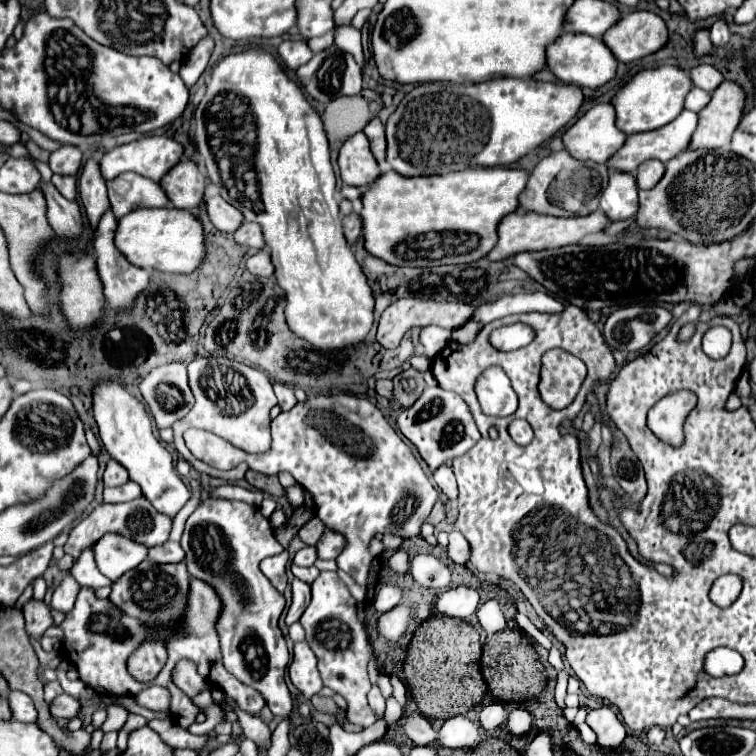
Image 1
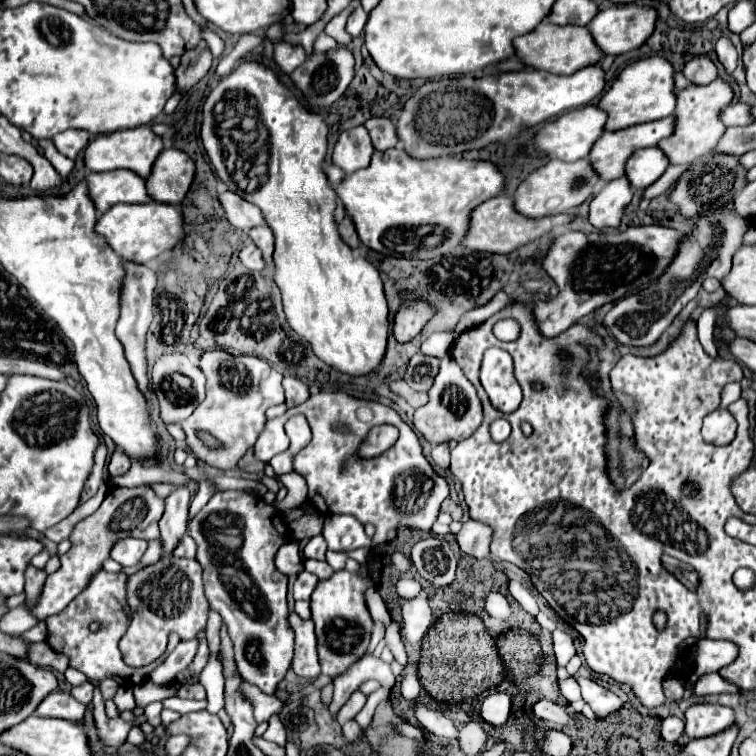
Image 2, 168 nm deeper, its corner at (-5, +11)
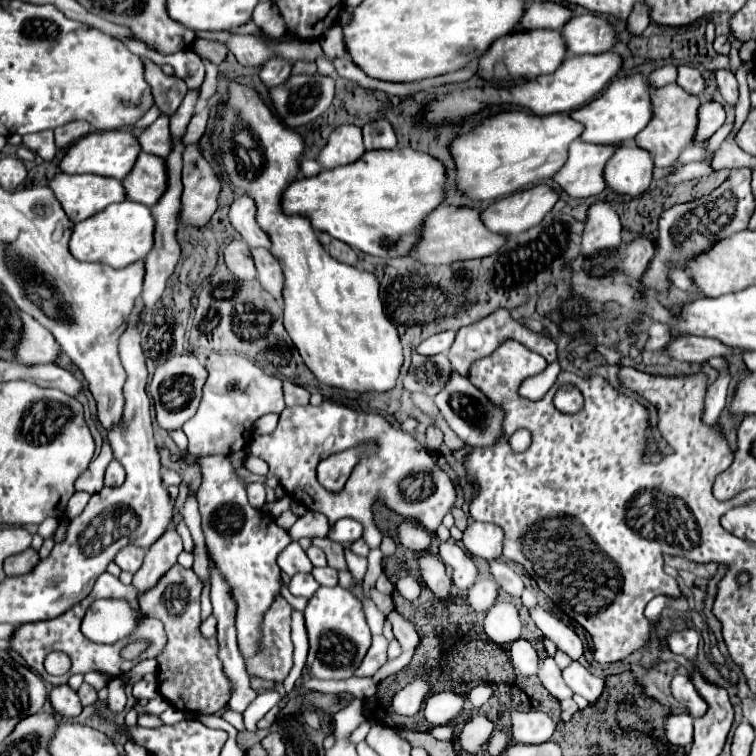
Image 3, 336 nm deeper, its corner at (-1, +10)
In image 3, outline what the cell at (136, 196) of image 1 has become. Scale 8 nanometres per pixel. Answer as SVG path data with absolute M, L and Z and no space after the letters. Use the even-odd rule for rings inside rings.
M58 173L50 187L72 221L84 221L112 203L126 201L122 181L102 175Z

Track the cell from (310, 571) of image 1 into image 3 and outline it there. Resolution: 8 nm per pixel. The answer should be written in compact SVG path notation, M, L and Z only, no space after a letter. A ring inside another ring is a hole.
M324 567L324 569L312 569L314 579L324 585L324 587L336 587L338 585L338 573L332 567Z

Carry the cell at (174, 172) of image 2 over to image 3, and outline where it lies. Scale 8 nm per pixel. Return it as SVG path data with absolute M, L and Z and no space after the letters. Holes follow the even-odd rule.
M142 153L134 165L134 171L122 181L128 201L142 205L156 205L168 187L166 161L158 155Z

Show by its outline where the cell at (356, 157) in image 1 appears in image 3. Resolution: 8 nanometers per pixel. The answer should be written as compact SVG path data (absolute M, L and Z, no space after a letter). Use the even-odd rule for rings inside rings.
M342 125L332 131L326 147L320 151L318 161L324 169L336 169L342 165L350 165L364 155L362 131L356 125Z

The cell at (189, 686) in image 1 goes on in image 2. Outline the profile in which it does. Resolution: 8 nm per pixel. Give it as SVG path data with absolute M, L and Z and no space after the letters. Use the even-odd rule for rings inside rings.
M198 640L180 642L174 648L174 652L170 652L168 658L150 672L150 680L154 684L170 684L172 680L176 680L176 676L190 666L190 662L196 654L196 648L198 648Z

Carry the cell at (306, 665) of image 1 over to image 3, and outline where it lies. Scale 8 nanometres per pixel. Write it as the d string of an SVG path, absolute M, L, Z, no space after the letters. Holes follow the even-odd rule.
M278 597L262 621L262 653L246 661L246 669L254 677L282 683L292 669L292 607Z

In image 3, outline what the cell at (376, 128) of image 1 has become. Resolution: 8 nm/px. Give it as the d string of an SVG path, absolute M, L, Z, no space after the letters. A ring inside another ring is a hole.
M386 119L372 121L362 127L364 133L364 145L366 149L394 149L396 147L396 135L392 125Z

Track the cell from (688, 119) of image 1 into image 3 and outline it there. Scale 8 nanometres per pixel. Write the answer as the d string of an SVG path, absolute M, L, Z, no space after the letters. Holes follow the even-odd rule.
M576 139L570 145L570 155L566 165L554 175L554 181L576 199L598 195L606 189L602 179L602 167L620 145L590 145L582 139Z

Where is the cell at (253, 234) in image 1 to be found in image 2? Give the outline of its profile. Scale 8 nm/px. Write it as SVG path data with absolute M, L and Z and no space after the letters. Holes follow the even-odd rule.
M258 226L258 228L252 228L250 230L250 238L252 242L260 248L262 252L262 258L266 262L268 268L272 268L272 252L274 252L274 236L270 232L268 226Z

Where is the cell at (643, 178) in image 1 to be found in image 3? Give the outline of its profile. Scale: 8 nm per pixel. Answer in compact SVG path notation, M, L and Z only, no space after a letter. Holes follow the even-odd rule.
M630 143L622 145L606 163L604 179L610 189L620 195L640 197L648 191L652 183L654 157L646 149Z

